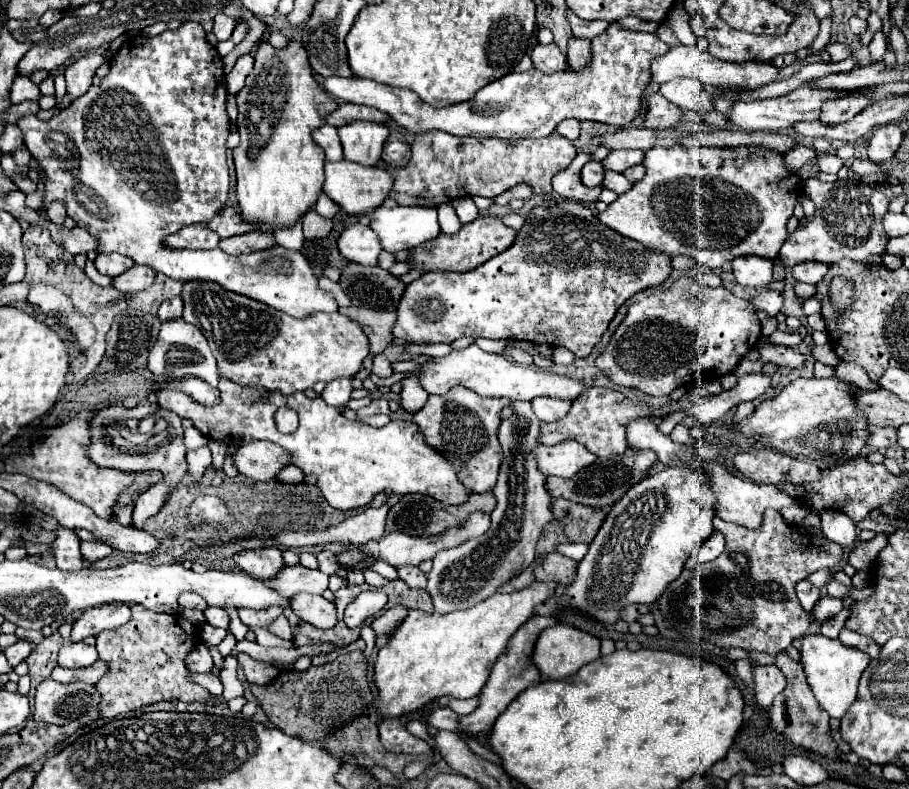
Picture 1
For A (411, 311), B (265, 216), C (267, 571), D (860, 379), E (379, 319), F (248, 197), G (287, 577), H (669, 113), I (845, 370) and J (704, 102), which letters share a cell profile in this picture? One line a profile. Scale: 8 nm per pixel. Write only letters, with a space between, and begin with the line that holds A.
A
B F
C
D I
E
G
H
J

